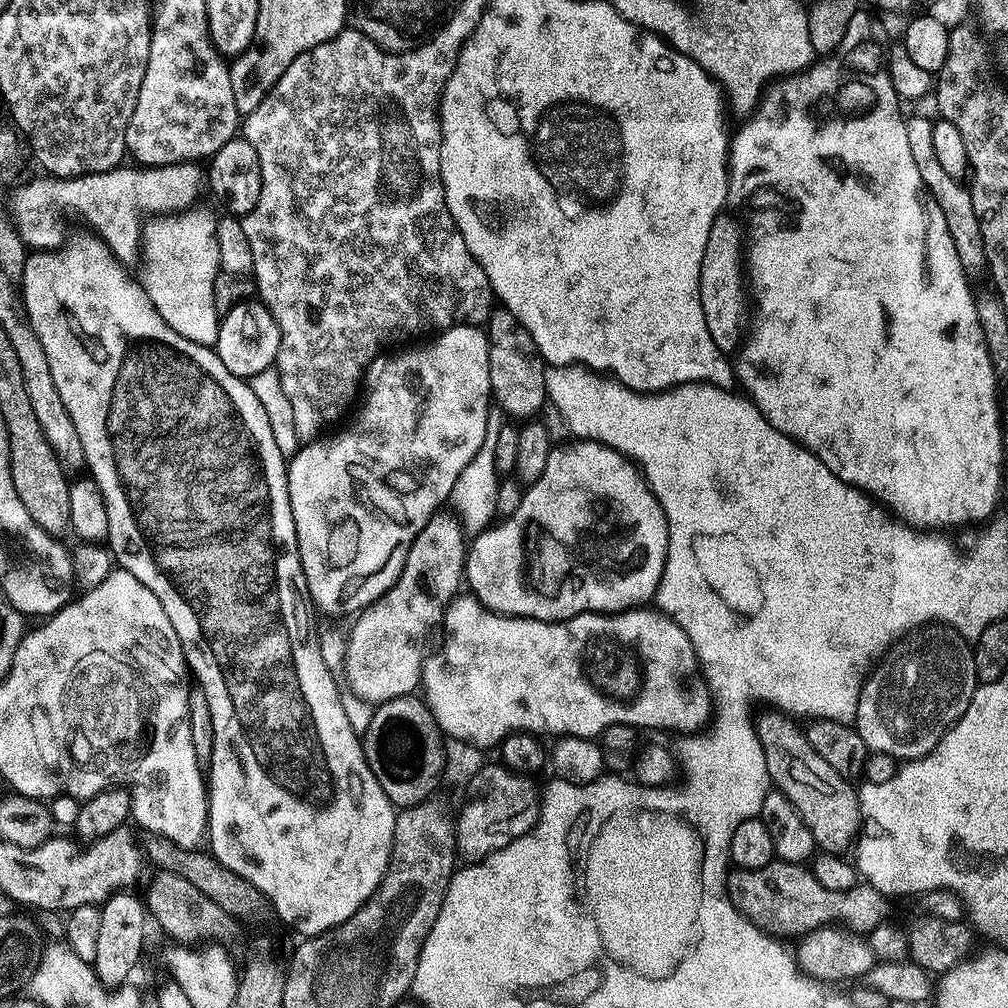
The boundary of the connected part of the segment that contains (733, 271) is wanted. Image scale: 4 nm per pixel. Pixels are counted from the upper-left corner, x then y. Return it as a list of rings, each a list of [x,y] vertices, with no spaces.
[[[723,212],[714,220],[709,237],[706,238],[705,253],[702,254],[701,269],[699,270],[699,297],[706,326],[709,327],[710,338],[714,339],[718,348],[726,354],[735,351],[741,341],[744,304],[746,308],[742,267],[744,238],[741,225],[739,228],[737,222],[728,215],[730,214]]]

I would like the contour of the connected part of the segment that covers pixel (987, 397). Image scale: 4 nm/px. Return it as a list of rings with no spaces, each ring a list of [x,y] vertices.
[[[857,10],[854,18],[850,18],[850,26],[846,26],[846,38],[842,38],[840,45],[830,55],[817,59],[801,72],[793,72],[790,76],[777,79],[761,95],[756,111],[741,123],[744,125],[731,137],[728,149],[727,207],[737,208],[738,211],[744,212],[745,218],[748,219],[748,228],[746,224],[746,288],[750,293],[751,307],[752,304],[756,307],[756,321],[750,326],[747,325],[746,335],[734,356],[734,376],[738,384],[744,387],[741,388],[743,395],[752,401],[753,406],[766,418],[766,422],[774,426],[774,430],[786,434],[794,442],[798,442],[803,448],[813,452],[835,476],[842,478],[842,482],[859,488],[862,492],[867,492],[873,500],[879,502],[885,509],[896,513],[905,523],[918,528],[939,528],[938,526],[946,524],[962,524],[982,517],[985,519],[993,513],[992,508],[1000,494],[1000,467],[1004,464],[1004,440],[1000,437],[1000,408],[996,405],[998,377],[990,362],[990,354],[986,350],[986,338],[982,338],[982,326],[979,325],[976,309],[977,297],[974,293],[972,294],[972,288],[968,285],[971,284],[970,277],[962,270],[962,262],[958,262],[958,250],[954,250],[954,238],[950,238],[950,230],[946,230],[946,217],[942,215],[938,202],[934,202],[934,198],[928,193],[928,187],[924,185],[918,174],[918,166],[914,166],[914,157],[910,155],[910,142],[906,139],[906,116],[905,113],[900,113],[902,101],[890,82],[886,67],[886,49],[889,44],[890,39],[888,40],[888,32],[884,29],[883,22],[867,16],[864,10]]]

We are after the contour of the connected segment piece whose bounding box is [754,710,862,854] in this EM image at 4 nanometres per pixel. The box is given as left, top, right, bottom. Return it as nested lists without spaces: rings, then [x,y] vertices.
[[[779,710],[765,712],[768,712],[765,716],[755,717],[754,723],[762,754],[766,754],[769,781],[775,791],[784,792],[786,798],[794,802],[794,810],[798,810],[802,822],[810,826],[810,834],[814,834],[820,852],[847,853],[847,848],[849,851],[855,845],[862,823],[857,789],[840,777],[838,770],[833,770],[819,754],[814,754],[814,746],[810,746],[805,729],[799,728],[793,717]]]

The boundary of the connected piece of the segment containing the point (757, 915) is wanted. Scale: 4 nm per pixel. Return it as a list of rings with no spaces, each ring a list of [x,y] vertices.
[[[773,859],[771,864],[762,866],[758,870],[736,868],[728,874],[728,897],[733,906],[742,913],[754,926],[758,926],[769,936],[785,938],[793,936],[799,938],[807,932],[813,932],[825,926],[839,926],[857,934],[867,934],[877,928],[879,924],[889,919],[889,897],[867,882],[857,882],[848,890],[826,890],[818,878],[814,878],[811,867],[803,864],[787,864],[784,860]]]

